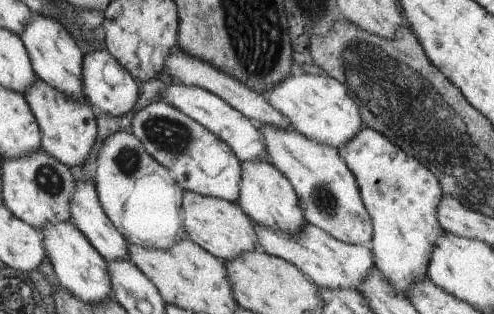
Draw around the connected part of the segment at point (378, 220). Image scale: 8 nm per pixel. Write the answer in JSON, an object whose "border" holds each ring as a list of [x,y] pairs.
{"border":[[[363,126],[339,148],[339,156],[355,175],[374,228],[369,244],[374,266],[396,291],[408,296],[417,279],[428,272],[433,247],[444,234],[437,207],[444,195],[437,177],[415,157],[405,154],[374,128]]]}

